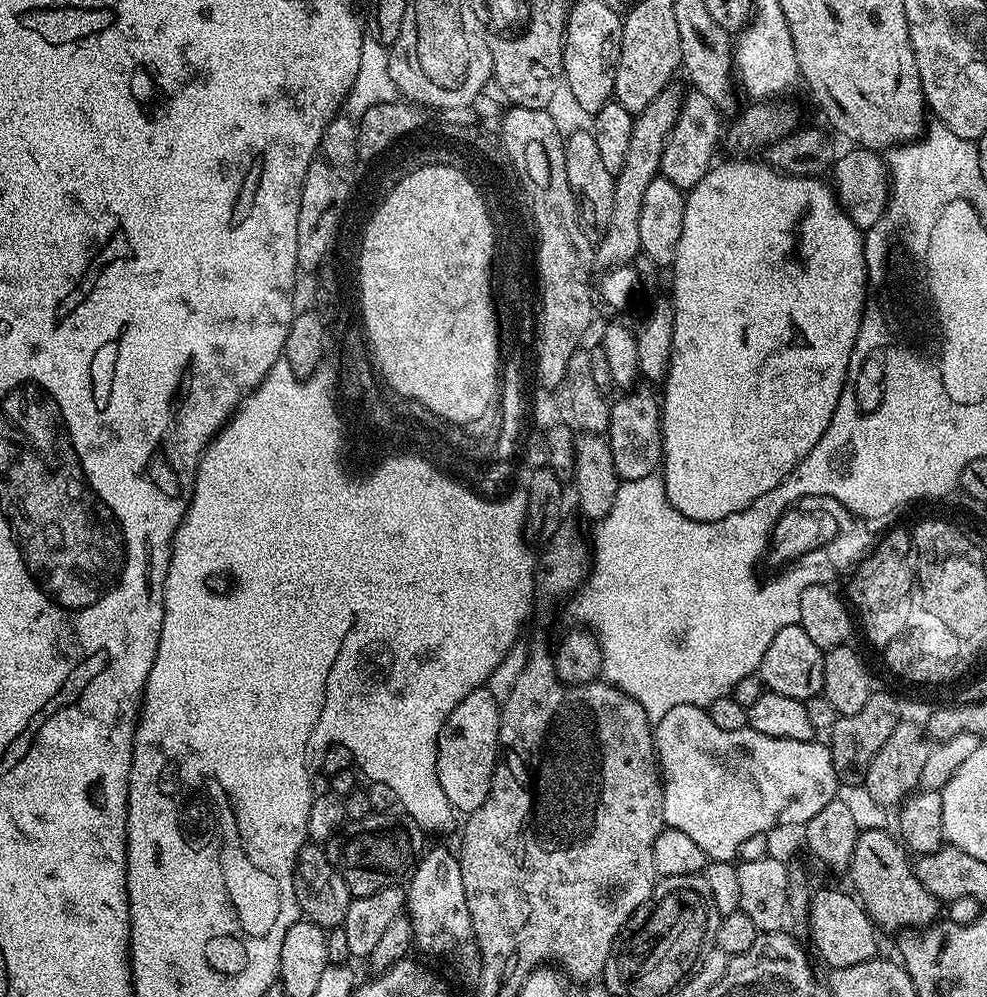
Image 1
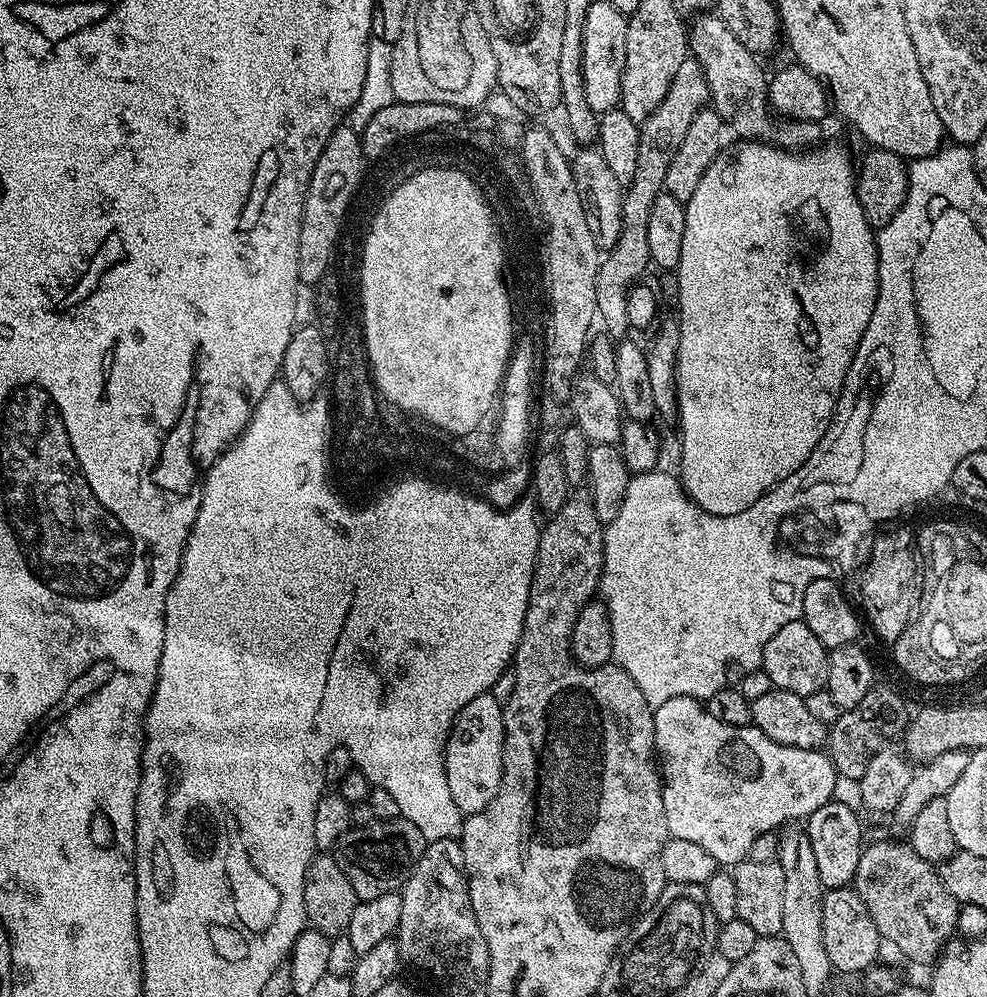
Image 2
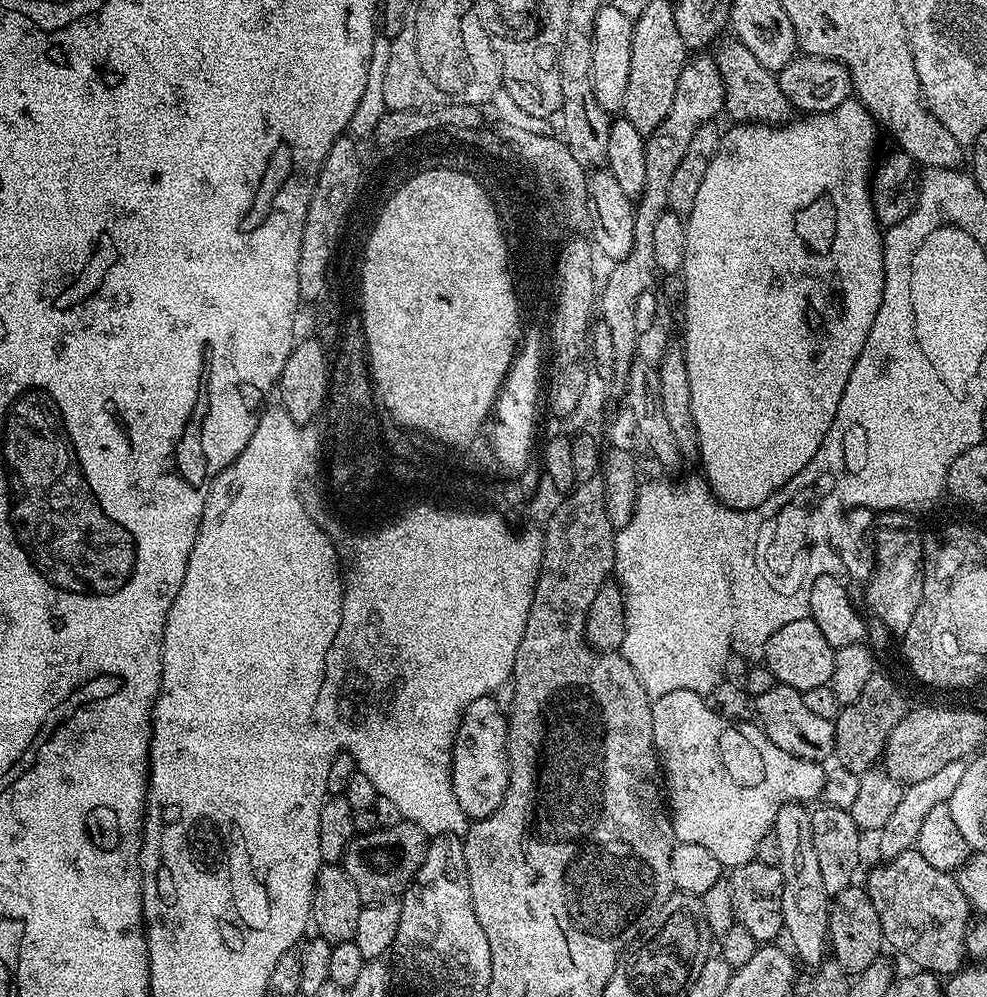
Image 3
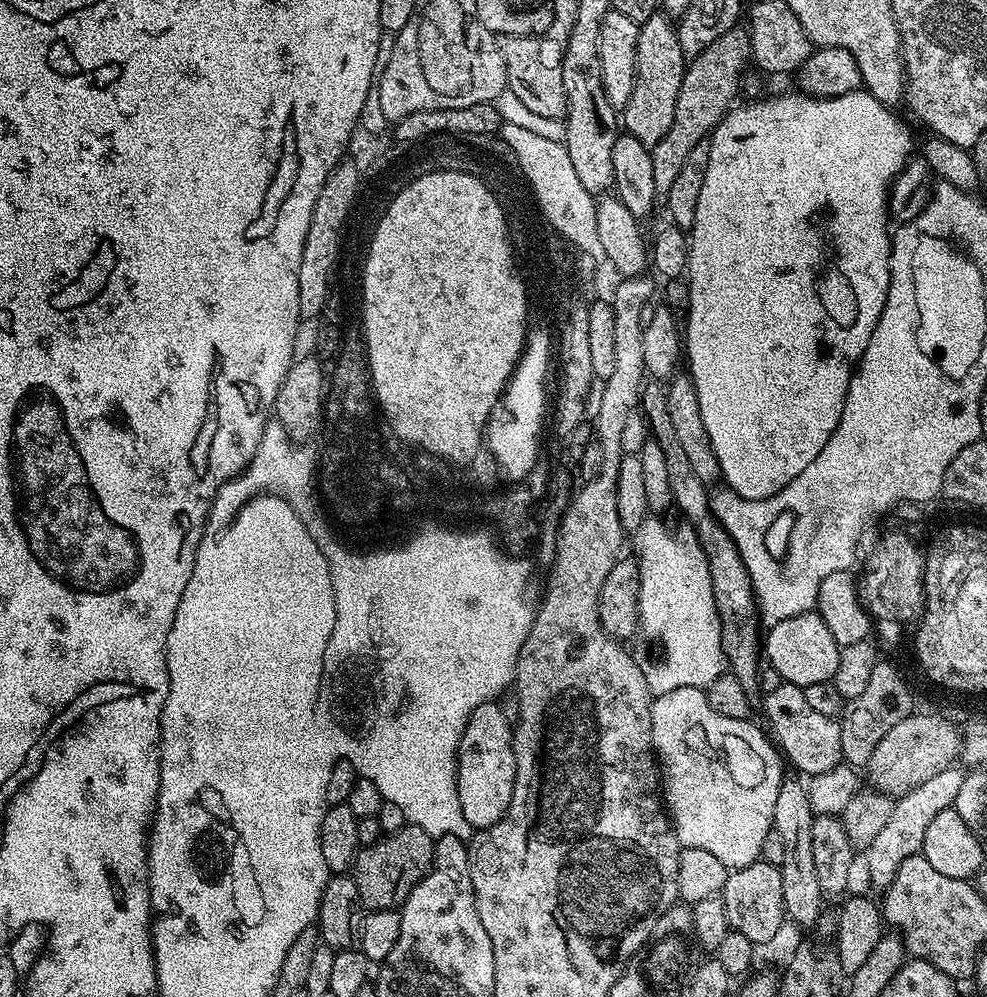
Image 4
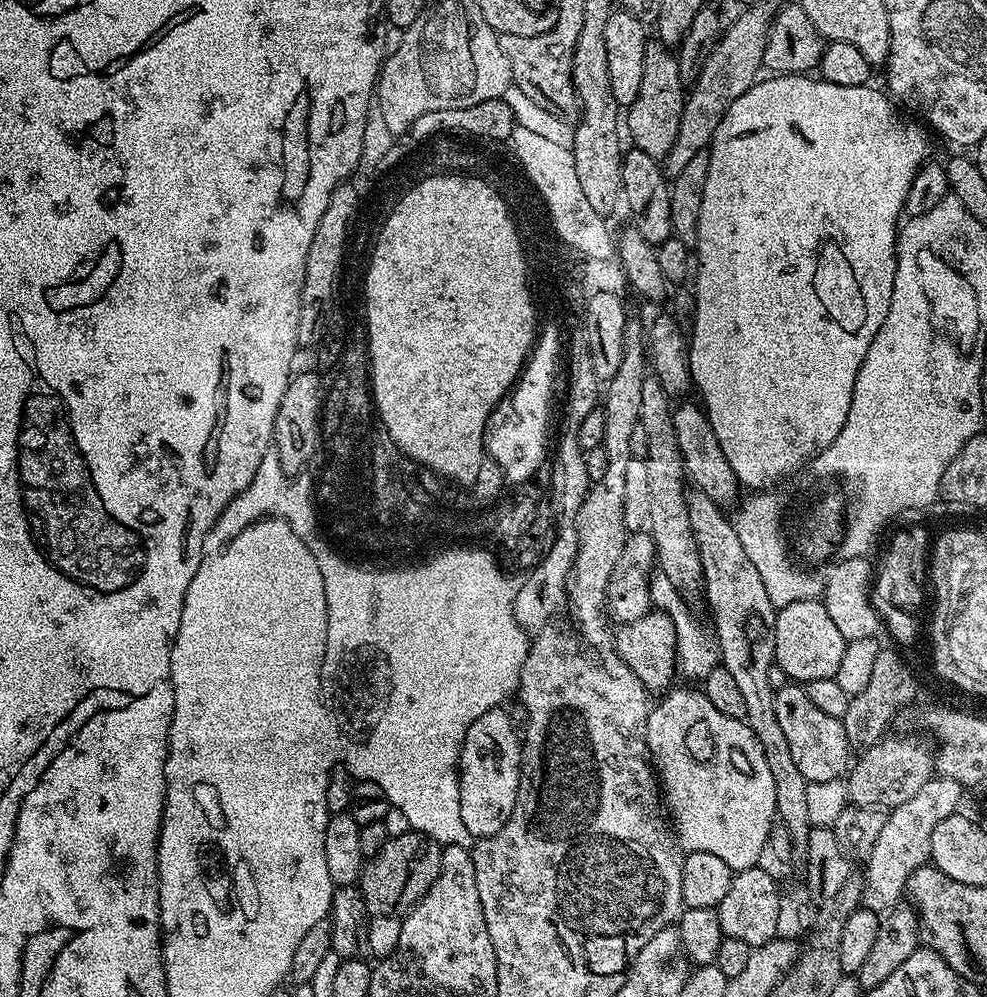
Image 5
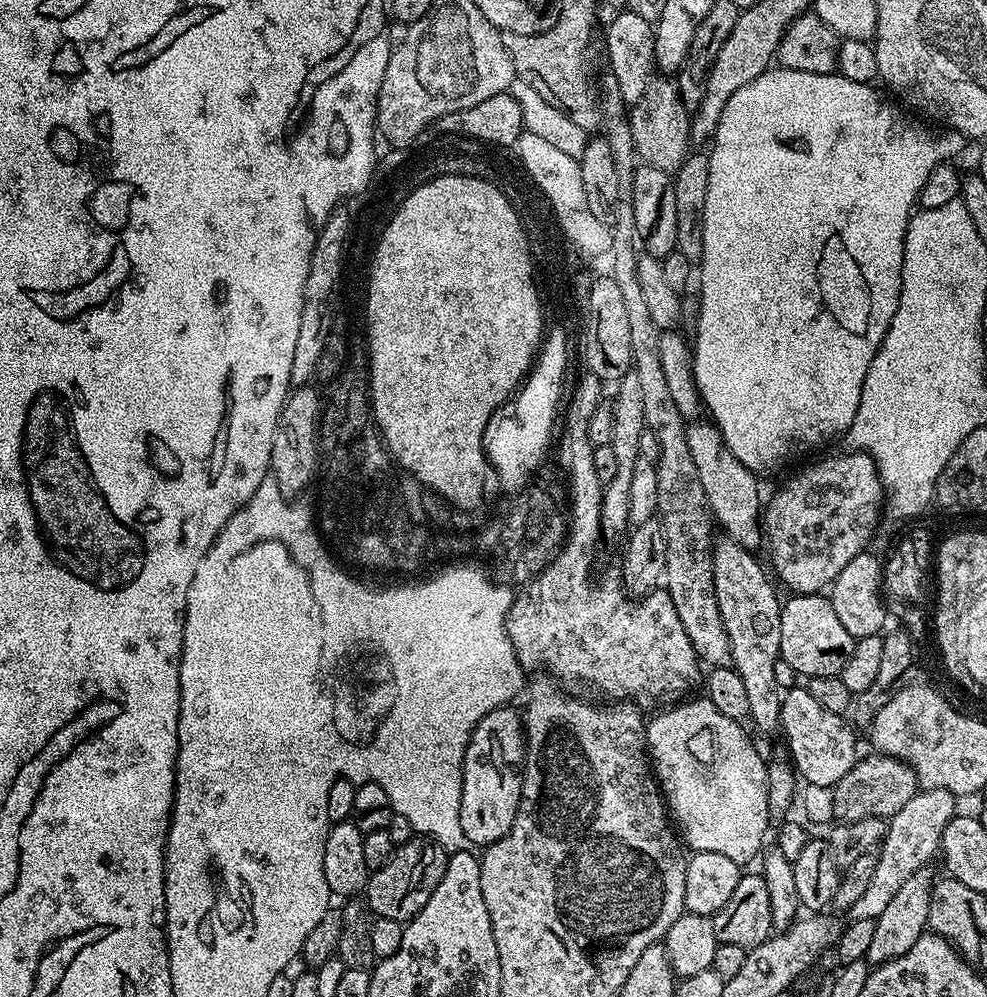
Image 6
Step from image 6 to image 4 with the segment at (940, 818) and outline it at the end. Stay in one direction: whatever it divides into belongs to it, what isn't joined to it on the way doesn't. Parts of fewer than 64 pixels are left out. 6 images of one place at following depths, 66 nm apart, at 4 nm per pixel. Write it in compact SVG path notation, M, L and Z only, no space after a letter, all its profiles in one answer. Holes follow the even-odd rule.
M950 767L942 774L934 774L930 782L922 782L922 786L914 786L914 790L910 790L893 803L886 827L877 834L874 842L863 853L864 860L868 863L868 880L877 890L888 888L890 882L894 882L894 876L898 874L898 868L902 866L902 862L906 862L906 858L917 855L923 849L930 821L941 810L955 805L958 789L962 786L965 775L963 767Z

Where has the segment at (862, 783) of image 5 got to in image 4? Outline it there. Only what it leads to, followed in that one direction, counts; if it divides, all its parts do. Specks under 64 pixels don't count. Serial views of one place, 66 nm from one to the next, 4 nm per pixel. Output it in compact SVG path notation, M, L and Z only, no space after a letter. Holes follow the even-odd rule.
M905 720L904 724L893 728L887 738L882 738L882 742L878 742L877 749L866 765L866 780L876 791L899 798L914 790L914 786L922 786L922 782L930 782L934 774L942 774L946 769L953 767L960 755L961 729L943 722Z

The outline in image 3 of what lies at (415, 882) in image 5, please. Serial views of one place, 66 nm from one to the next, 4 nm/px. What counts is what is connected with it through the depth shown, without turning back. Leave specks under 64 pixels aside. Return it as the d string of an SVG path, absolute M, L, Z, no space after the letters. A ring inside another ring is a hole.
M402 822L398 826L382 828L365 836L357 835L344 852L342 867L345 874L354 882L364 904L380 904L383 900L397 899L424 861L429 837L417 826Z

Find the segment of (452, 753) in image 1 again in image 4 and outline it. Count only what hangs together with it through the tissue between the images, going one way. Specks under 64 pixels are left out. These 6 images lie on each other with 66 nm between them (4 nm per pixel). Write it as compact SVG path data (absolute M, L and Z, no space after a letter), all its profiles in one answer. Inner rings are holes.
M499 703L483 704L474 710L468 720L466 730L462 734L460 749L456 755L456 785L458 798L462 806L462 814L466 814L466 822L470 822L473 830L494 826L506 814L510 806L510 798L514 794L514 778L516 777L516 759L512 749L513 725L508 724L508 716L499 708Z

